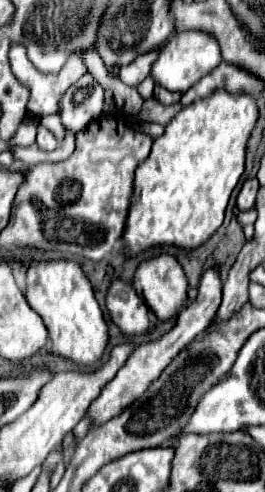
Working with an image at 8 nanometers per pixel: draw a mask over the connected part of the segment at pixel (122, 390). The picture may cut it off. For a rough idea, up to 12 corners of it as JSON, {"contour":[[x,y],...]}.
{"contour":[[216,269],[160,339],[138,345],[90,405],[102,425],[148,389],[212,323],[222,299]]}

